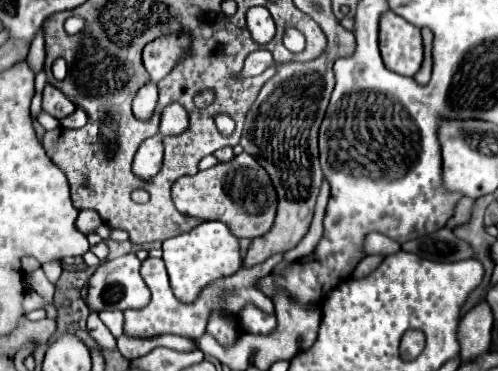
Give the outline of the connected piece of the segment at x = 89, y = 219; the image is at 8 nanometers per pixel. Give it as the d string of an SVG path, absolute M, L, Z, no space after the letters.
M82 210L82 212L78 214L78 228L80 228L84 234L90 234L100 222L102 222L100 216L98 216L96 212L92 212L92 210Z

